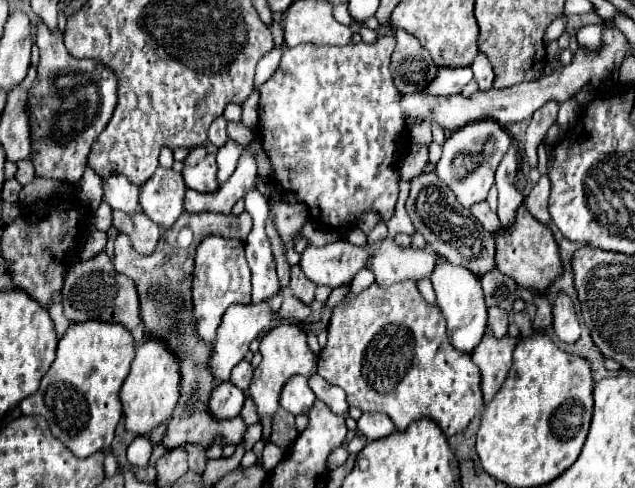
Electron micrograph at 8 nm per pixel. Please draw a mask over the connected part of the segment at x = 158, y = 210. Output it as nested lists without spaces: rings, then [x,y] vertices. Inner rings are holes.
[[[158,167],[152,179],[140,187],[140,207],[154,223],[168,229],[184,213],[184,193],[182,173]]]

